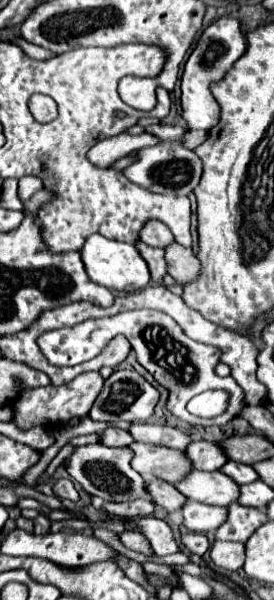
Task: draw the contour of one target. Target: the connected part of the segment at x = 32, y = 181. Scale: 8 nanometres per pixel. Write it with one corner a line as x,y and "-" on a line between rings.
21,177
19,179
19,199
27,201
33,193
37,193
39,189
43,189
41,179
39,177

